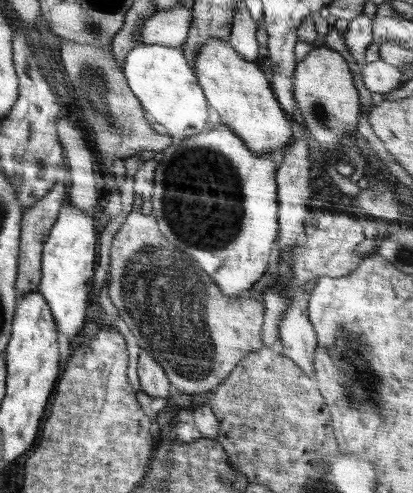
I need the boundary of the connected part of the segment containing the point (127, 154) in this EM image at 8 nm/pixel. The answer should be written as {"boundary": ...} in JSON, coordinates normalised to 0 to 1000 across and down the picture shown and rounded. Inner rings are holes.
{"boundary":[[[162,85],[148,95],[148,120],[179,174],[189,217],[203,221],[196,229],[208,262],[228,274],[228,294],[252,337],[271,339],[276,323],[317,320],[349,306],[378,308],[383,316],[426,288],[409,272],[383,272],[363,258],[366,243],[308,172],[269,91],[242,95]]]}

